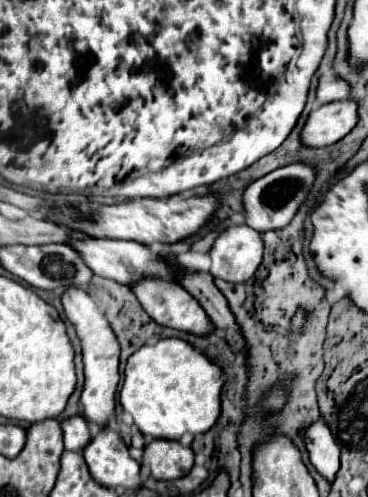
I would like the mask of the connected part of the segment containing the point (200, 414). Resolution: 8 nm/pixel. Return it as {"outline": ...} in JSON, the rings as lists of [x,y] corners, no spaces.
{"outline":[[[166,338],[136,350],[126,364],[120,404],[146,438],[180,440],[182,434],[204,434],[220,416],[224,372],[186,340]]]}

